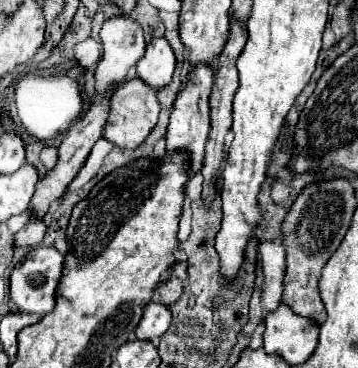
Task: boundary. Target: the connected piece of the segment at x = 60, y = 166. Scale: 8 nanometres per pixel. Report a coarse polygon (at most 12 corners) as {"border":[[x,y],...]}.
{"border":[[109,95],[73,123],[57,165],[35,187],[29,211],[43,217],[63,197],[101,137]]}

